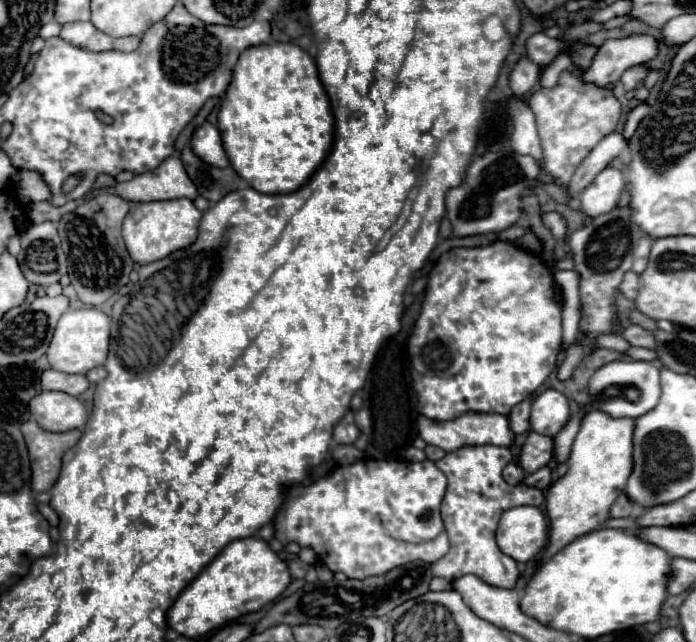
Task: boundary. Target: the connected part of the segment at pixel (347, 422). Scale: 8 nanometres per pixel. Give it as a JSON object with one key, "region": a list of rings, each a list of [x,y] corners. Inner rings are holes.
{"region":[[[349,410],[337,424],[333,430],[333,440],[339,444],[353,444],[359,436],[359,428],[353,422],[353,412]]]}

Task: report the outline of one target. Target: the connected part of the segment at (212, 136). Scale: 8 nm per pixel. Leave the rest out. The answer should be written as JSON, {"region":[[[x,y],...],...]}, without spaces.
{"region":[[[205,122],[203,126],[199,126],[193,132],[191,140],[193,140],[191,148],[193,148],[195,156],[199,156],[205,164],[211,164],[215,168],[227,168],[229,166],[229,158],[223,150],[219,130],[213,124]]]}

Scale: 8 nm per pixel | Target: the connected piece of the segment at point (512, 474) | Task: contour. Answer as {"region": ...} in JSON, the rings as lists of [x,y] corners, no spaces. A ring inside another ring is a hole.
{"region":[[[511,462],[511,464],[507,464],[507,466],[505,466],[505,470],[503,470],[503,478],[505,478],[505,482],[507,482],[507,484],[517,486],[517,484],[521,484],[521,482],[523,482],[525,472],[523,472],[523,468],[519,468],[515,462]]]}

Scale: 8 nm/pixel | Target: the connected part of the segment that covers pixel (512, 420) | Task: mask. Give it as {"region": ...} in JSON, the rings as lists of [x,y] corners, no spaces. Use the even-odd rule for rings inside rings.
{"region":[[[529,398],[529,400],[525,400],[525,402],[517,404],[517,406],[513,406],[513,410],[507,416],[509,418],[509,426],[511,426],[511,430],[515,434],[523,434],[523,432],[529,430],[529,408],[531,408],[531,400],[533,398]]]}

